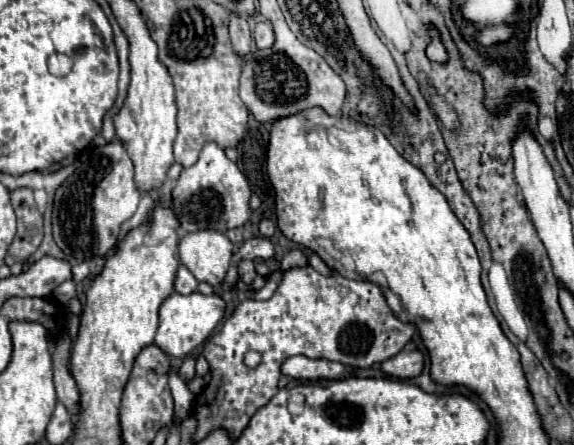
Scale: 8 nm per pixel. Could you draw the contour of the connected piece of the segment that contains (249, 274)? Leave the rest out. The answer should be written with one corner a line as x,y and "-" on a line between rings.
243,259
237,269
239,269
239,279
241,279
243,283
247,283
247,285
249,285
249,283
255,279
255,275
257,275
257,273
255,273
255,265
253,265
253,261
249,261
249,259

